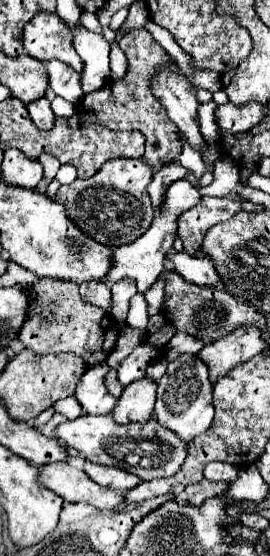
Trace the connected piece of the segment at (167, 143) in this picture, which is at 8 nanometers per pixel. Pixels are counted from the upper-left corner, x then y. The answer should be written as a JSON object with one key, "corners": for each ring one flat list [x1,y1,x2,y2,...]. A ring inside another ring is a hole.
{"corners":[[136,29,136,31,128,33,120,41,120,49,128,57,128,71,125,77,119,81,110,79,108,85,104,85,102,89,86,95,76,105,76,111,86,121,100,123,100,125,104,125,108,129,114,129,114,131,124,131,124,129,142,131,142,135,146,137,146,143,150,145,150,147,146,147,148,151,144,153,144,161,150,167,160,169,164,163,178,159,180,153,182,153,182,141,176,135,176,123,172,123,168,119,162,105,150,93,149,87,150,77,158,71,160,65,164,65,168,61,168,57,166,57,166,51,152,39,152,35,146,29],[126,93,128,93,128,97,126,97],[124,117,130,117,130,121,124,121],[160,143,162,143,162,147,156,147]]}

